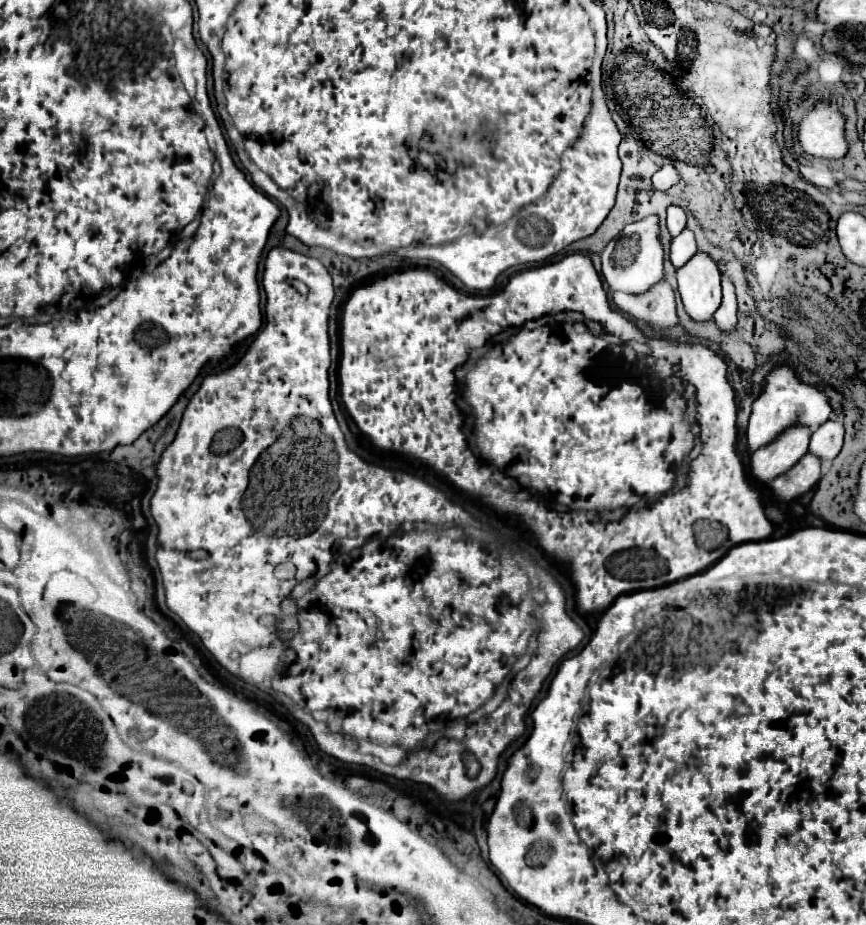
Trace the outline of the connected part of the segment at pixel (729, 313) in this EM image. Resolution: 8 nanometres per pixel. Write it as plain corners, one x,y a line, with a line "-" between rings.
722,273
722,305
714,313
714,319
722,331
732,331
736,327
736,293
734,293
734,283
726,273

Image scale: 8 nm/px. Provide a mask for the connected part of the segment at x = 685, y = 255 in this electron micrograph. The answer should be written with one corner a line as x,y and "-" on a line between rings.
686,227
684,231
680,231
680,235
676,235
672,239
672,251
670,251
670,259
674,263
674,267
682,267
682,263
686,263
694,251
698,251
696,247
696,239
694,239
694,233

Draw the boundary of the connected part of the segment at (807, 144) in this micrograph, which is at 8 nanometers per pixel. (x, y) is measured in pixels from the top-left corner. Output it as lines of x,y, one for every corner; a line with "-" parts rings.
818,103
810,113
806,113
800,123
798,137
800,137
802,149
814,157
840,159
848,151
848,143
844,139
844,117
838,113
836,103

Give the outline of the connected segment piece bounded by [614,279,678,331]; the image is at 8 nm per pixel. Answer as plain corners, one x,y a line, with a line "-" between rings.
666,279
652,285
646,293
614,293
614,305
638,321
646,321
654,331
664,331
678,323
674,289

